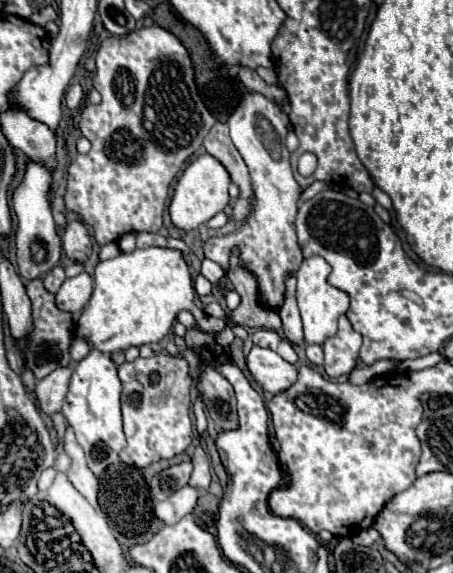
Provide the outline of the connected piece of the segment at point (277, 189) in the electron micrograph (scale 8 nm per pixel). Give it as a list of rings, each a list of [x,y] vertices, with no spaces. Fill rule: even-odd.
[[[243,92],[239,104],[227,120],[231,140],[243,156],[253,188],[255,204],[247,222],[223,238],[209,238],[205,242],[205,256],[217,262],[223,270],[229,270],[229,252],[233,246],[241,250],[241,264],[257,278],[263,308],[279,308],[285,298],[285,274],[297,270],[303,262],[297,236],[295,236],[295,214],[301,188],[293,178],[289,164],[289,150],[285,148],[285,134],[289,116],[283,108],[259,92]],[[267,118],[267,120],[261,120]]]

